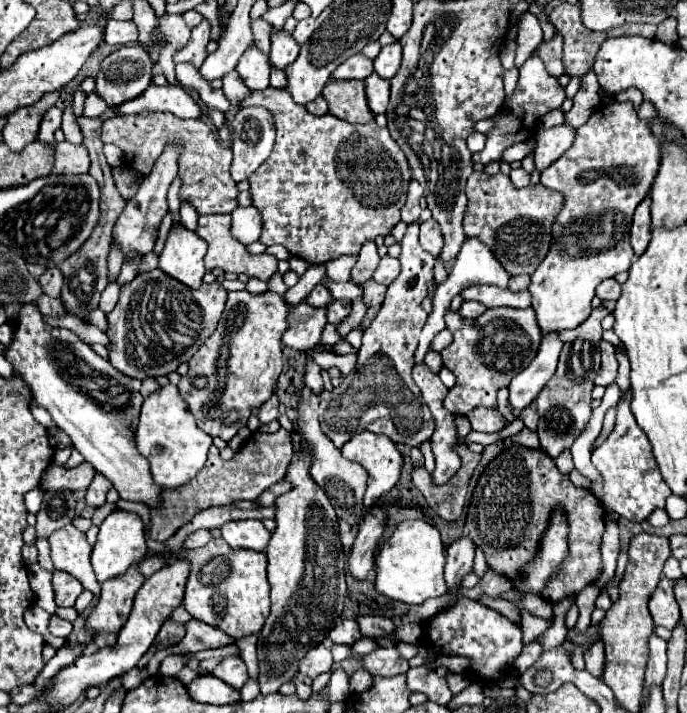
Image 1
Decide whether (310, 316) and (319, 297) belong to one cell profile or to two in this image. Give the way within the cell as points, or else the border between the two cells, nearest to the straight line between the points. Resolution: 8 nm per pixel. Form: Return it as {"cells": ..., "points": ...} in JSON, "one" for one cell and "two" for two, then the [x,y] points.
{"cells":"two","points":[[305,301],[309,305],[311,305],[311,307],[327,308]]}

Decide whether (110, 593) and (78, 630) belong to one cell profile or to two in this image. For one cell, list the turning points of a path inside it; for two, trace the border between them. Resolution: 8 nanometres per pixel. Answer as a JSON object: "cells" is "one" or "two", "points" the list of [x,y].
{"cells":"two","points":[[94,634],[86,628],[87,617],[93,611],[93,607],[99,602],[99,597]]}

